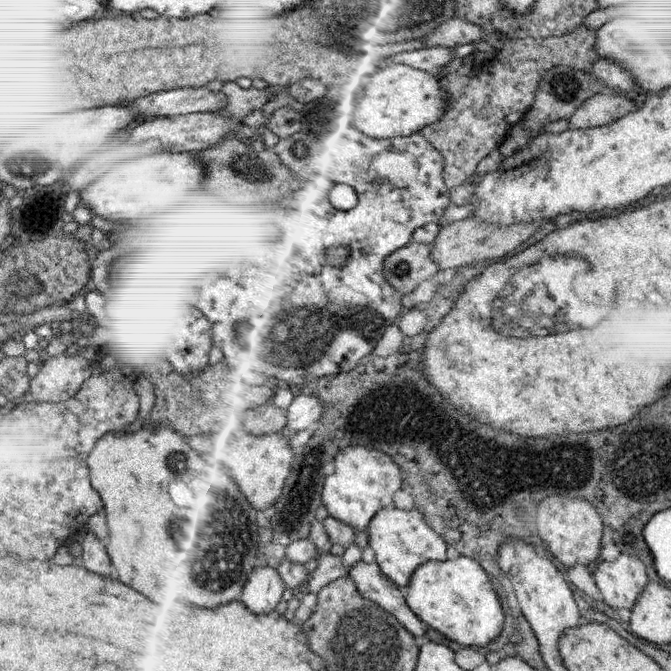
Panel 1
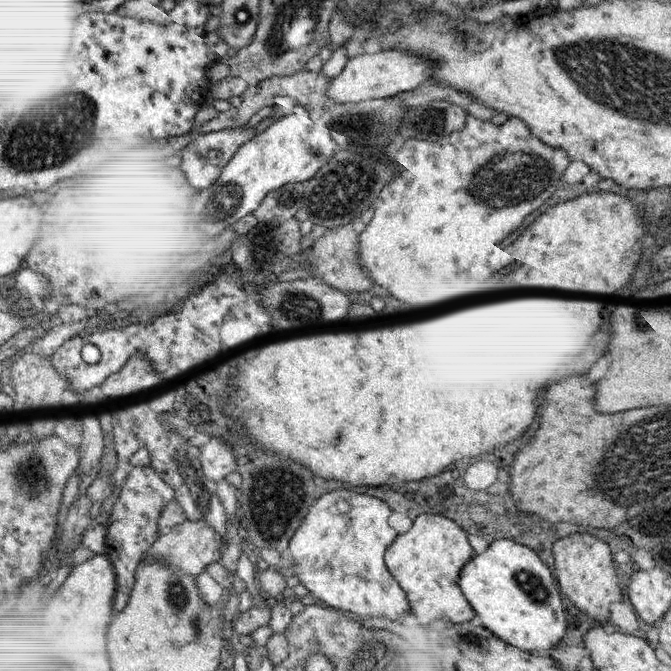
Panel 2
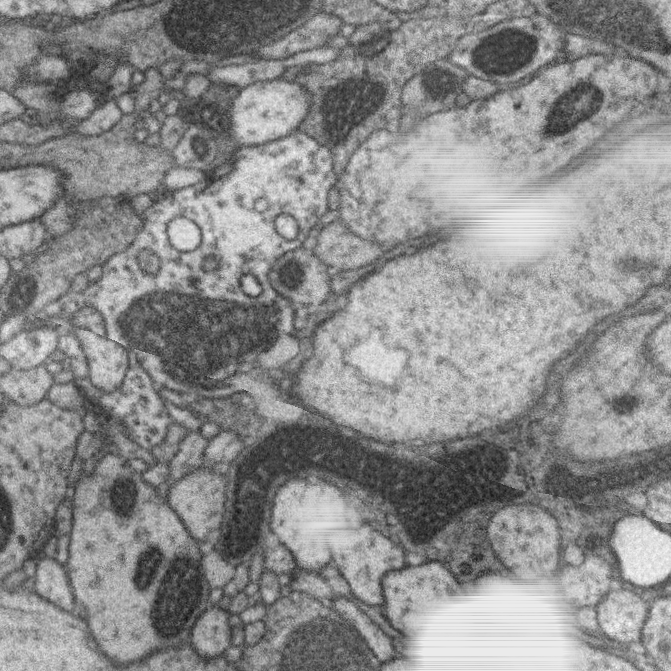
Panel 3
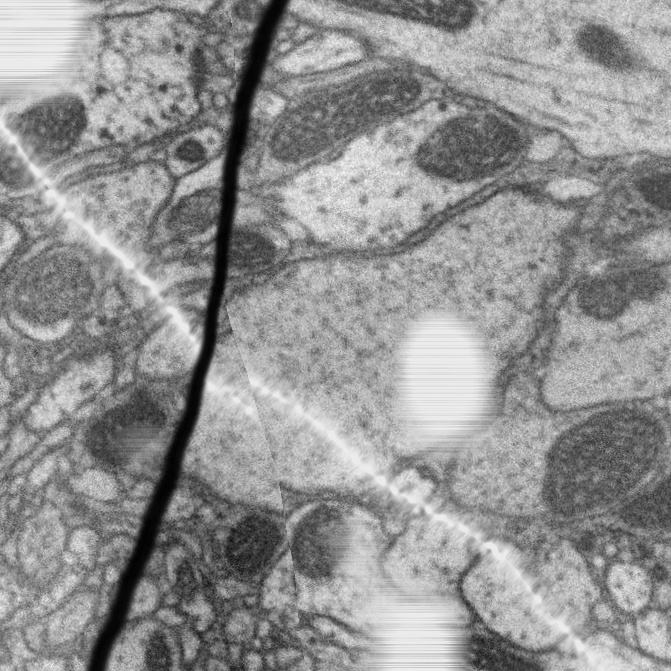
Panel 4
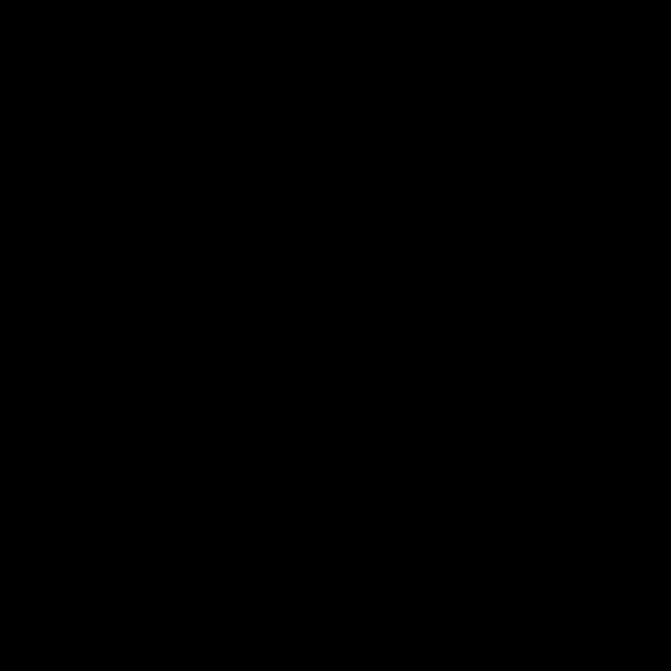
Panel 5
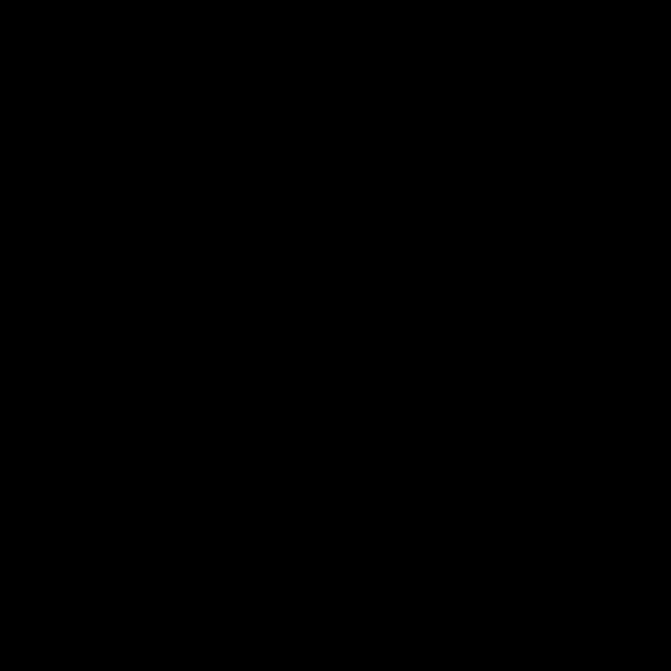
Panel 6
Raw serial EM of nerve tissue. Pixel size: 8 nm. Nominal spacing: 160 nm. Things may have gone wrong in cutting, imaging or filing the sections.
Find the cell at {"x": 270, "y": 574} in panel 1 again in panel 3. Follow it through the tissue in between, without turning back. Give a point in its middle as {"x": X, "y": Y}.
{"x": 213, "y": 634}

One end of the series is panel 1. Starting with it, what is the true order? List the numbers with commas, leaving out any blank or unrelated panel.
1, 3, 2, 4

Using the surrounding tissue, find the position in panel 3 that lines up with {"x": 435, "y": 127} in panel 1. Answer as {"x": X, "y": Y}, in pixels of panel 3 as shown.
{"x": 337, "y": 124}

